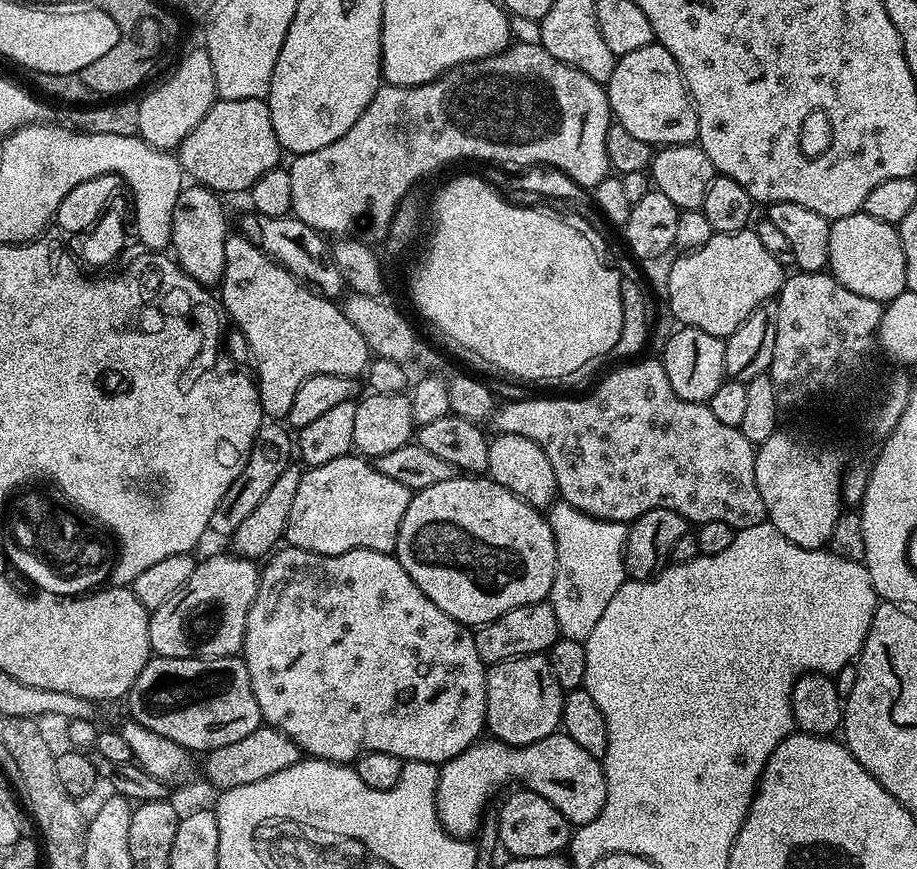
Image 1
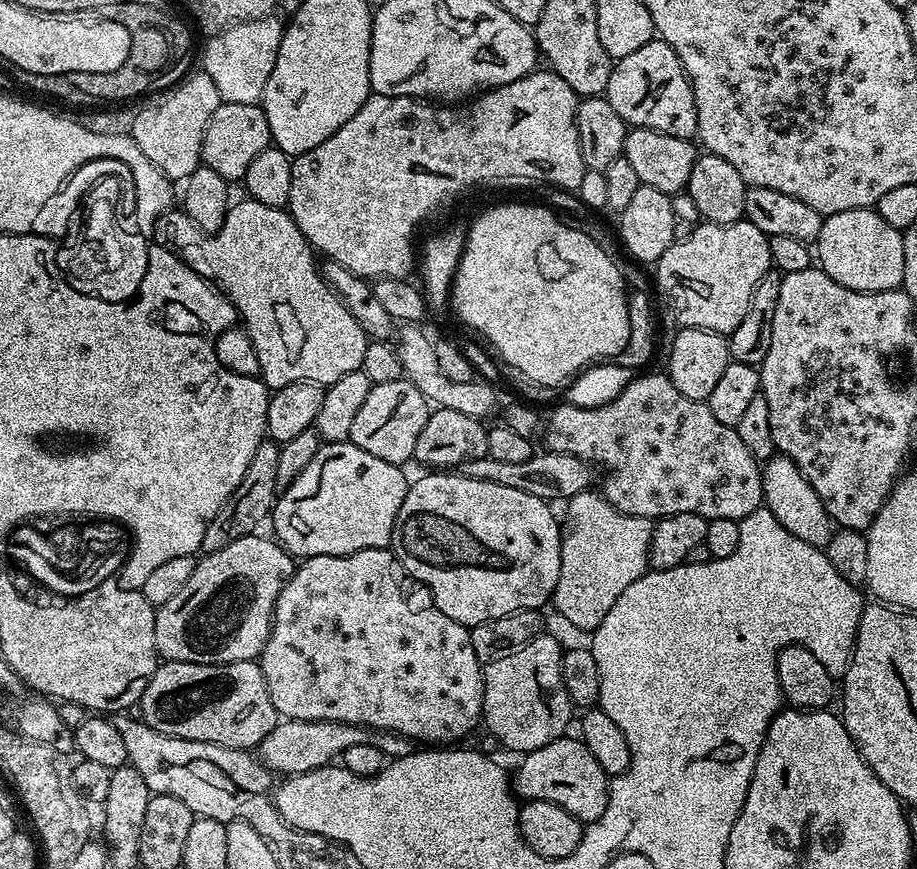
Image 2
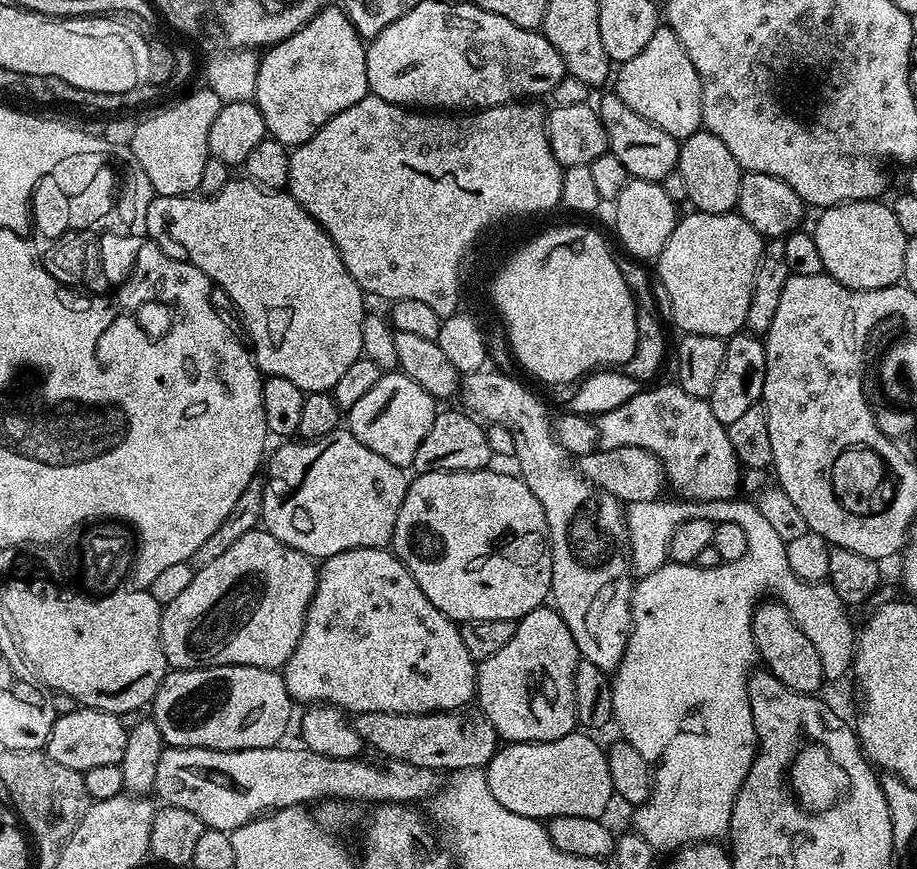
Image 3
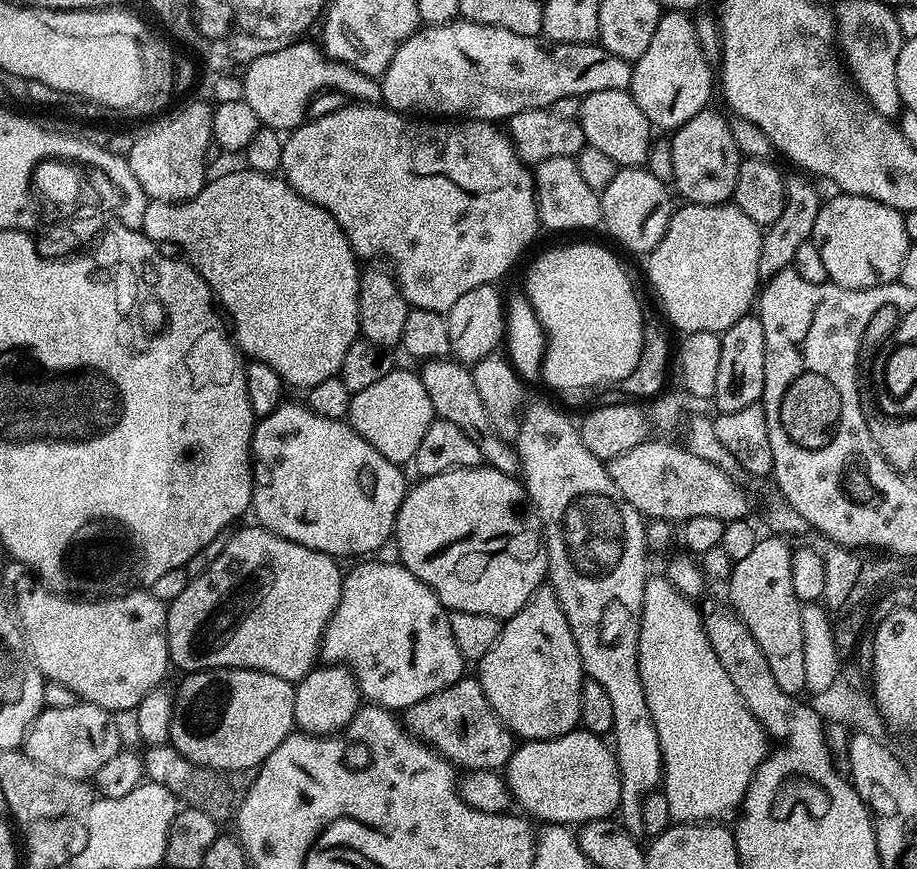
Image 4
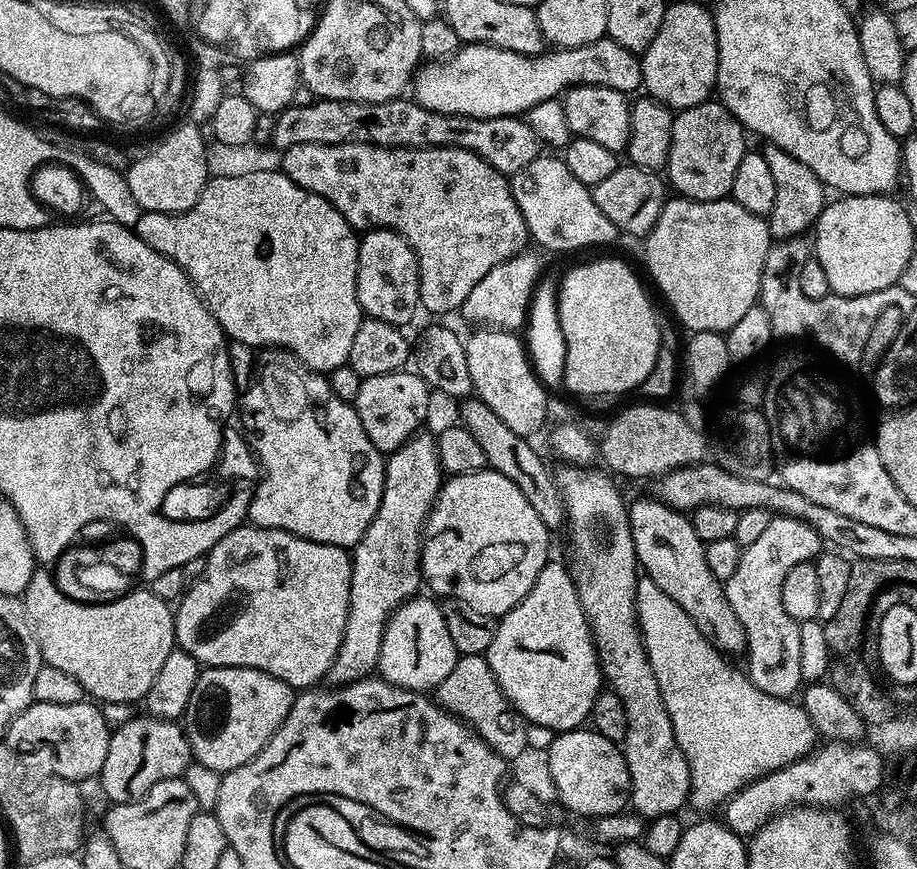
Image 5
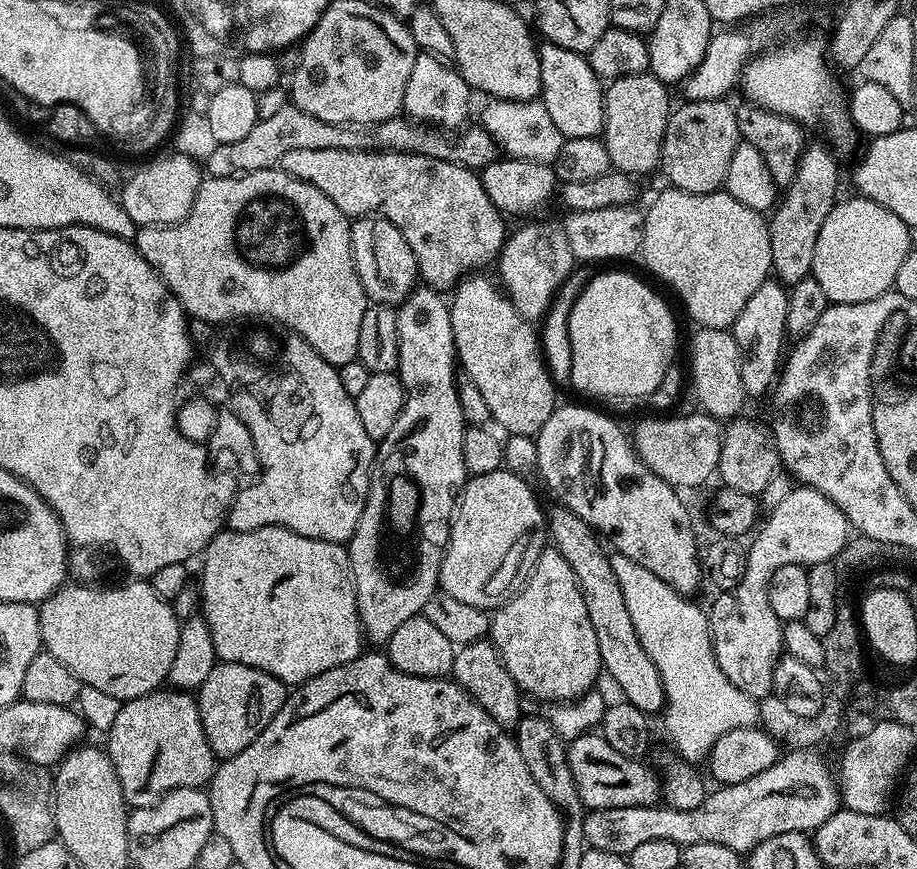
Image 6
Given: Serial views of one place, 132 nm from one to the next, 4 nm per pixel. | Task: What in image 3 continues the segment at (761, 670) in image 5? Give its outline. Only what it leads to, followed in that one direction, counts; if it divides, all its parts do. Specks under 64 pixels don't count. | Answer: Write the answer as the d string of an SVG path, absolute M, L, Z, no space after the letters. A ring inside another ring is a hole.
M764 602L757 607L752 614L752 633L759 659L764 660L763 667L778 678L790 690L798 690L807 696L819 693L820 688L825 684L825 677L822 668L822 659L818 656L818 650L814 643L794 622L794 618L786 610L786 606L779 602Z

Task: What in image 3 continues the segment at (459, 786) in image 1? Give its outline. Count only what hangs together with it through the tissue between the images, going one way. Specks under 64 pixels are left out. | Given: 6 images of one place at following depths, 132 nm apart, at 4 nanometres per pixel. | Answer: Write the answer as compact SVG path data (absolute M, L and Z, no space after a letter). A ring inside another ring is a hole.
M577 730L541 744L508 742L497 747L486 769L490 794L506 810L541 822L554 816L603 817L608 803L614 800L608 753L588 736Z

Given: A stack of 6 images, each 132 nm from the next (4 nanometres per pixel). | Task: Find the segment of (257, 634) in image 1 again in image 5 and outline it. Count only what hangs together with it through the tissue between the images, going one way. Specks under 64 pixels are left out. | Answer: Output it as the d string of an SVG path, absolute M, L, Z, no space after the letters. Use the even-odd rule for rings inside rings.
M420 594L393 612L382 634L379 679L399 688L428 694L440 685L450 670L454 670L458 653L446 630L446 618L442 618L440 604L432 600Z

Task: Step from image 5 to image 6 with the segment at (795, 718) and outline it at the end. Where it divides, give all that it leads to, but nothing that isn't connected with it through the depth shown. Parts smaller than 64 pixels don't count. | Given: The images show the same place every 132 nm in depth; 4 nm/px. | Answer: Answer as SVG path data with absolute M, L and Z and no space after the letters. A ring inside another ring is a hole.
M619 554L611 557L612 569L618 578L618 586L622 586L622 598L626 598L626 610L630 610L630 618L634 618L634 630L638 630L638 638L650 654L650 658L658 666L658 674L664 683L664 699L666 707L662 713L664 724L668 727L668 736L677 748L679 759L689 762L703 761L709 750L722 738L722 734L730 734L735 728L755 728L759 725L759 706L751 696L742 694L726 674L722 674L722 666L714 658L712 638L708 630L708 613L695 604L695 599L675 592L669 584L662 582L658 574L650 574L646 566L638 566L638 562L630 562L630 558Z

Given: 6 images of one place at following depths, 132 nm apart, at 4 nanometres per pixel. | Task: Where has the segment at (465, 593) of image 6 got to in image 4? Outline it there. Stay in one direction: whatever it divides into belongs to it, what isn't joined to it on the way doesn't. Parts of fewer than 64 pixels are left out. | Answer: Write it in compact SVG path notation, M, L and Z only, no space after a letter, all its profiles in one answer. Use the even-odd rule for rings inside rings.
M481 466L479 468L455 468L442 474L425 476L415 481L417 484L407 489L404 501L396 515L394 529L394 545L400 551L399 563L409 568L429 590L443 602L444 607L452 612L469 612L470 614L490 614L497 618L513 616L534 593L545 583L548 575L548 548L544 545L544 533L540 527L540 518L535 511L530 510L528 493L517 477L507 476L498 470Z

